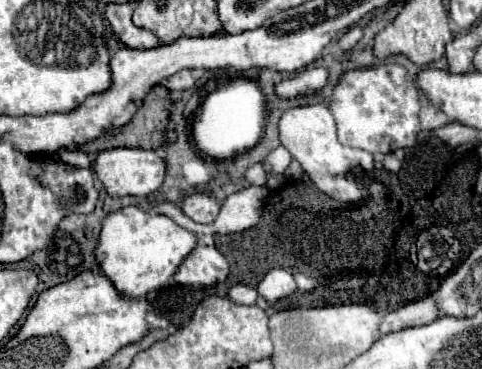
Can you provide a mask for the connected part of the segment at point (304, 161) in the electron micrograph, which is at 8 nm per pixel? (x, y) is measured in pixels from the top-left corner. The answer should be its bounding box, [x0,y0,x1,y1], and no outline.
[279,104,373,202]

